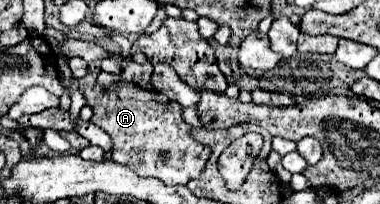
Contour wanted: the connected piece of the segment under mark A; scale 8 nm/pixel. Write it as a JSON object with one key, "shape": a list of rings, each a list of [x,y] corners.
{"shape":[[[133,82],[111,86],[85,86],[85,100],[93,108],[93,118],[113,140],[113,160],[131,168],[143,178],[159,178],[163,184],[187,184],[197,178],[211,156],[211,148],[191,136],[191,126],[183,122],[183,106],[157,90],[145,90]]]}

